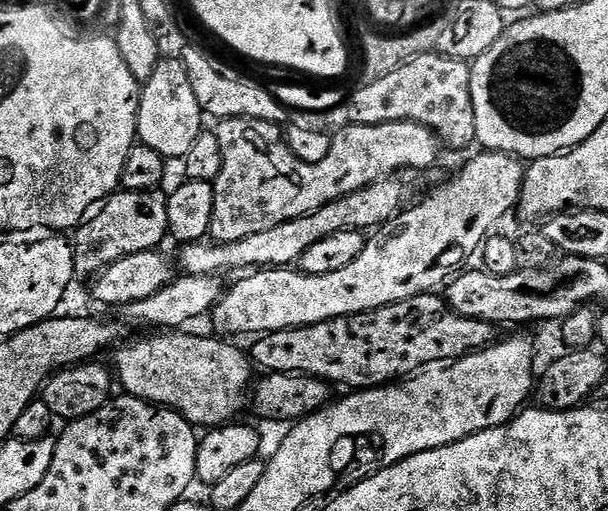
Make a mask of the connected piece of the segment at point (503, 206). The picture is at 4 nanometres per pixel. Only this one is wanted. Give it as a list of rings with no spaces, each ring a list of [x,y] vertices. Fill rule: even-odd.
[[[483,150],[478,154],[482,155],[468,160],[459,169],[455,179],[450,179],[443,187],[436,188],[423,203],[415,202],[409,208],[410,216],[409,211],[405,216],[406,228],[399,235],[394,235],[383,243],[367,242],[366,248],[362,250],[360,257],[356,257],[356,261],[352,261],[352,265],[336,269],[336,273],[323,275],[306,275],[300,269],[258,269],[239,278],[242,280],[231,291],[229,288],[213,309],[212,320],[214,319],[214,327],[218,330],[215,332],[222,337],[234,337],[230,335],[261,337],[270,335],[273,331],[291,331],[297,327],[332,321],[336,317],[375,311],[417,295],[429,295],[438,289],[438,286],[441,288],[451,278],[450,270],[458,266],[461,268],[462,258],[472,254],[473,251],[475,254],[491,232],[497,228],[494,226],[509,211],[513,212],[517,208],[518,198],[522,192],[522,182],[526,176],[523,160],[513,155],[506,155],[502,151]]]

